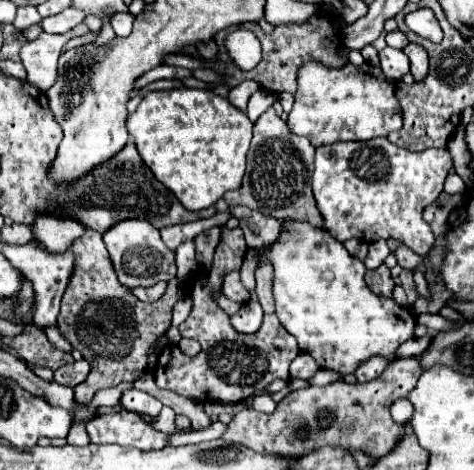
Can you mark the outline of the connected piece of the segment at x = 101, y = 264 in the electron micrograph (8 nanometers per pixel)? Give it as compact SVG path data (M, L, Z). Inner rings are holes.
M88 229L78 243L74 243L72 251L74 271L62 297L58 329L62 337L70 337L72 347L92 365L90 377L74 387L76 399L84 403L94 395L94 391L116 387L118 383L130 383L146 369L148 351L152 347L160 351L156 339L170 327L172 307L182 297L182 283L172 279L162 299L146 303L132 295L128 287L120 285L98 231Z

